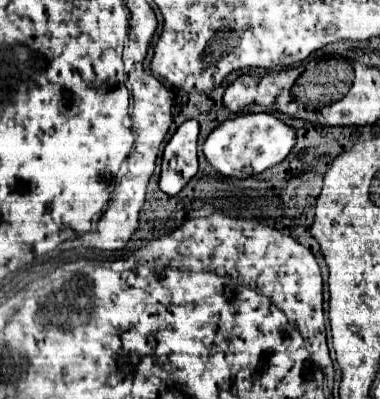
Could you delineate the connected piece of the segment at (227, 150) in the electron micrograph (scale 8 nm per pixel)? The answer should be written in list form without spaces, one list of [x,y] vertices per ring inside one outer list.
[[[267,112],[243,114],[217,126],[203,144],[203,154],[223,176],[244,179],[283,162],[295,146],[295,130]]]

